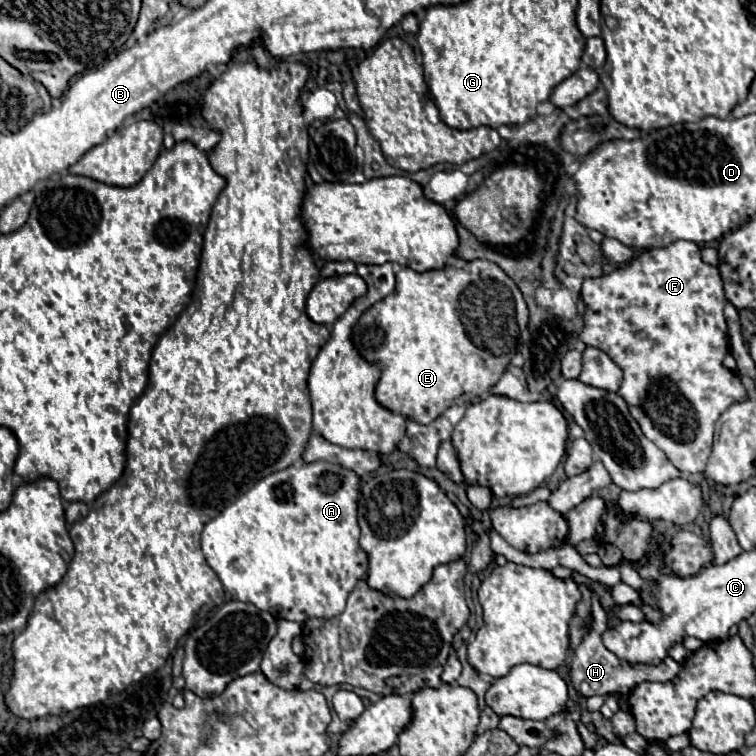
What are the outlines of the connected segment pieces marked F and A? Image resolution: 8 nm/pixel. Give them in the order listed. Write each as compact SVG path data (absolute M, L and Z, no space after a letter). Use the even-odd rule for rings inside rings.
M677 240L669 248L647 250L609 274L587 278L583 282L581 296L585 302L585 326L579 338L587 346L595 346L609 354L609 358L623 370L623 382L617 394L627 402L629 412L639 422L643 434L665 452L683 475L703 472L711 454L717 418L731 404L743 402L747 396L739 376L723 366L723 358L729 352L729 338L723 314L725 292L719 268L701 260L701 250L695 242ZM661 378L665 378L665 388L669 392L679 392L679 404L659 404L659 408L655 408L655 414L659 414L657 418L649 412L649 408L643 408L643 400L651 394L651 390L655 390L653 394L657 394L657 390L665 390L653 388Z
M301 462L261 478L249 492L241 494L201 532L201 550L207 564L219 576L233 600L255 604L279 620L305 622L309 618L333 618L341 614L347 596L367 574L367 552L359 546L357 498L361 478L339 464Z

